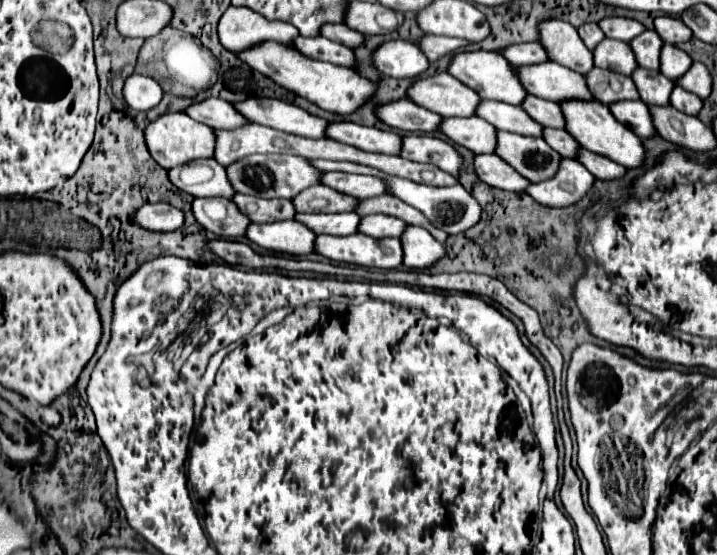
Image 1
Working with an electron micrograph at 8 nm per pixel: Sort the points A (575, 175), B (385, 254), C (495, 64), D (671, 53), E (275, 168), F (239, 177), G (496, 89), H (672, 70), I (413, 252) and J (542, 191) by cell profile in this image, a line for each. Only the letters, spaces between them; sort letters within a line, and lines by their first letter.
A J
B
C G
D H
E F
I

